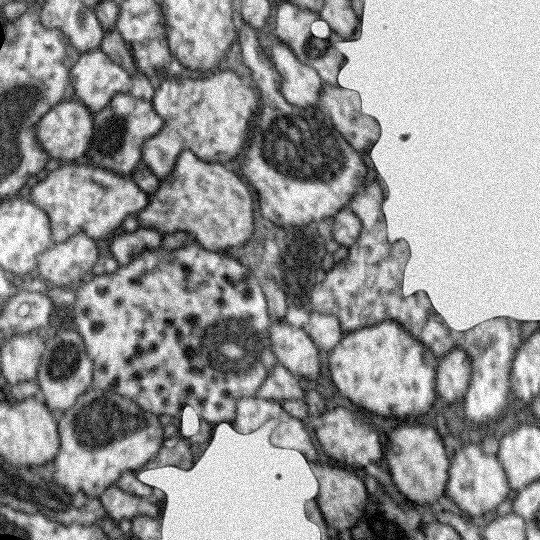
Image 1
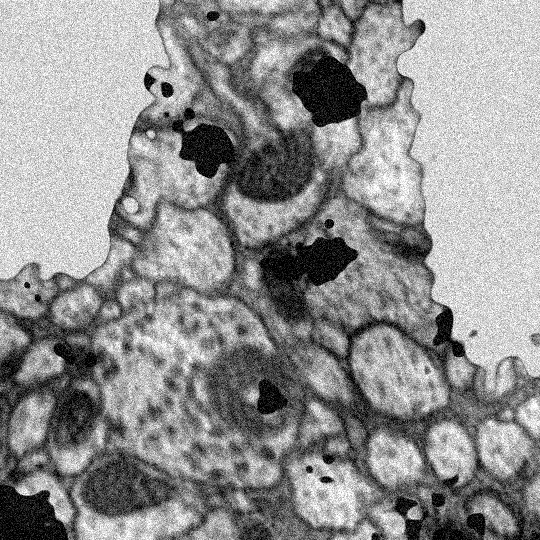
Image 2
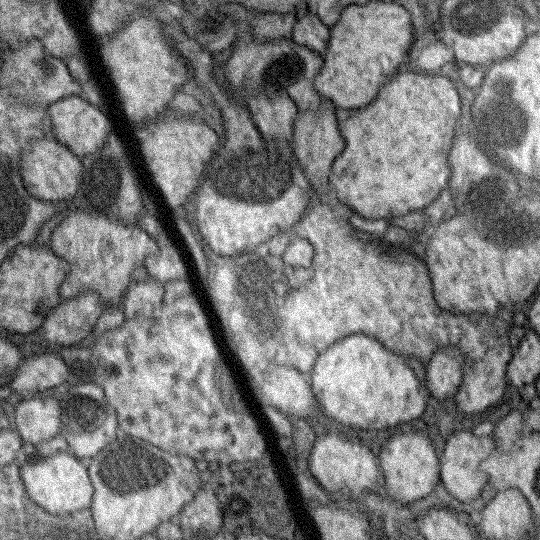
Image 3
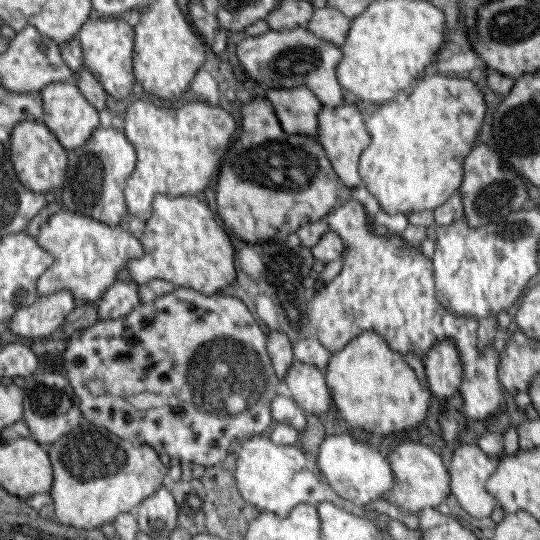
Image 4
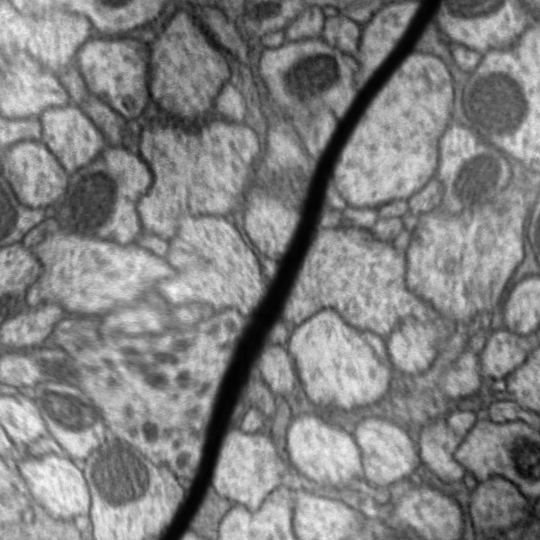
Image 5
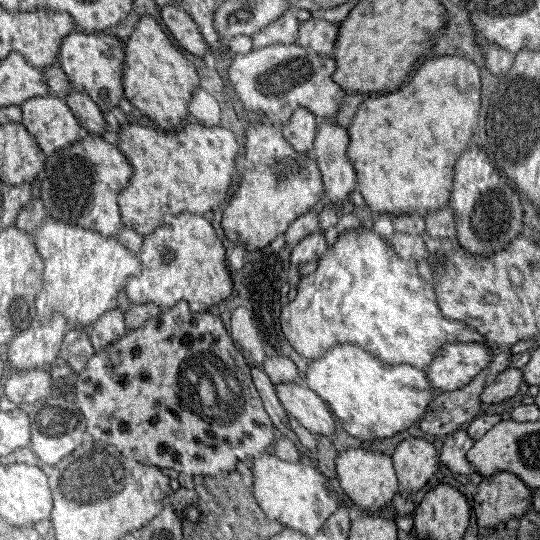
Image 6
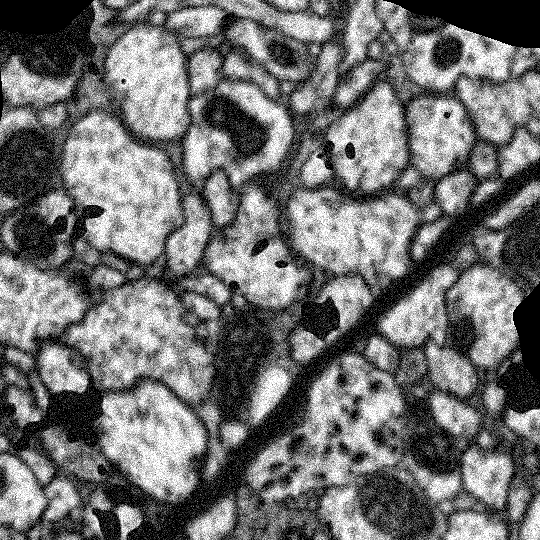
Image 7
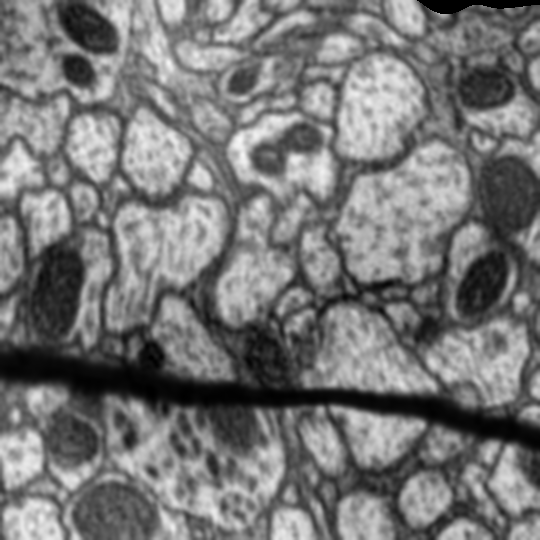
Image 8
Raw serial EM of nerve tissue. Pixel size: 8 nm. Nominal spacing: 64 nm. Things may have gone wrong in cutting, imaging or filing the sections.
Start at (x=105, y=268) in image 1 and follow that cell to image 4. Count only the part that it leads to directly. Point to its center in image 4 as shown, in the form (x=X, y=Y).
(x=84, y=316)

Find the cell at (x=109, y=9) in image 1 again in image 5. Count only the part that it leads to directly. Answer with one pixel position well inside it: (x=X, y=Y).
(x=72, y=79)

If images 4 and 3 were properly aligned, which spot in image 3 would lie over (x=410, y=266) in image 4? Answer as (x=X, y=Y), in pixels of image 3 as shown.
(x=400, y=270)

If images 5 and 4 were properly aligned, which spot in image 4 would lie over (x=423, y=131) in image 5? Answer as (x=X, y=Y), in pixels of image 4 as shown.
(x=449, y=150)

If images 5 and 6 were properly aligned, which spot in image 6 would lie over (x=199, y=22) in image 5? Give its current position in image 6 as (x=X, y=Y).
(x=166, y=25)

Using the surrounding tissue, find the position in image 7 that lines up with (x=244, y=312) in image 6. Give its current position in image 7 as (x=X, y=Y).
(x=276, y=372)

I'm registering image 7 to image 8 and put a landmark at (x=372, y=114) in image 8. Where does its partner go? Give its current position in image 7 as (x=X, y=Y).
(x=154, y=88)

